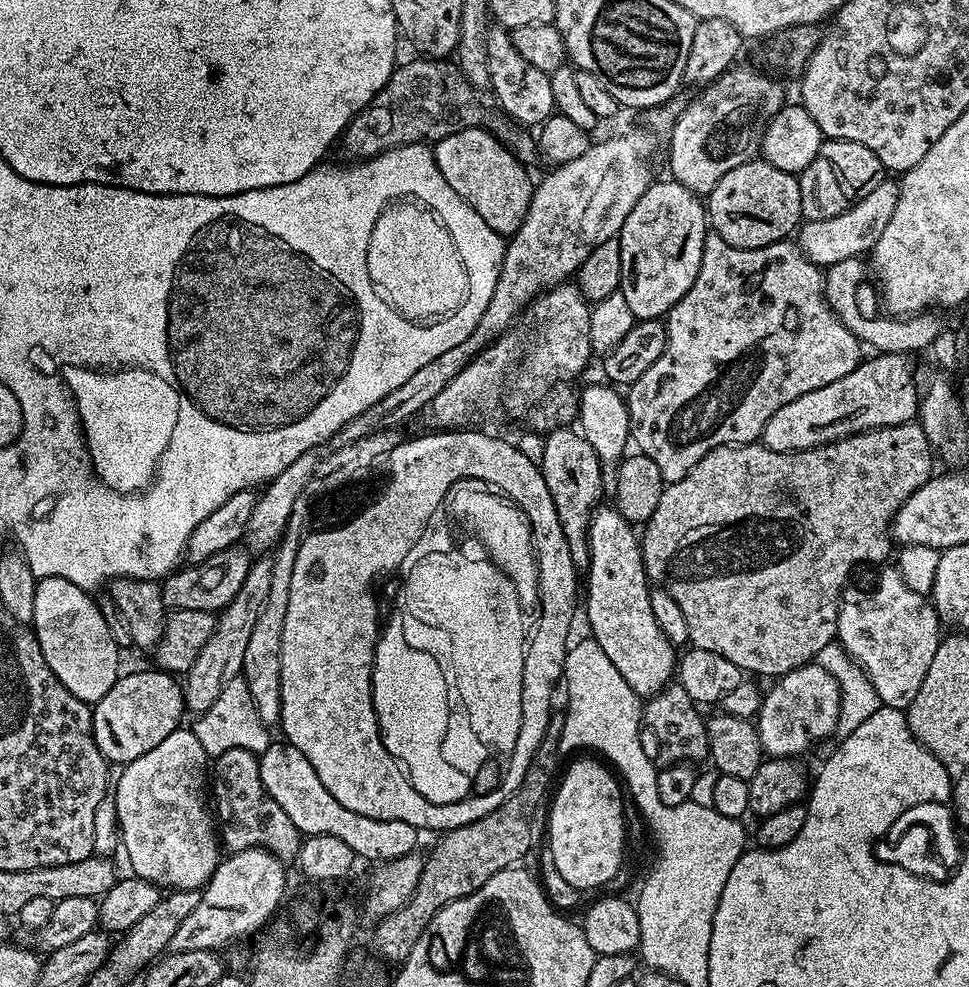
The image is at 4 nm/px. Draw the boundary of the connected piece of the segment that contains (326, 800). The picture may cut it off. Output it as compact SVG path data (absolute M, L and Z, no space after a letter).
M273 742L266 751L259 753L258 759L262 786L266 786L270 798L274 798L274 802L286 810L290 822L294 822L294 826L305 837L330 834L330 838L346 842L346 846L350 846L350 850L354 850L361 861L383 862L411 856L417 851L418 829L410 826L410 822L366 818L366 814L354 814L354 810L346 810L346 806L342 806L342 802L338 802L338 798L334 798L330 790L322 786L318 774L314 774L314 766L306 762L306 754L302 754L298 746Z

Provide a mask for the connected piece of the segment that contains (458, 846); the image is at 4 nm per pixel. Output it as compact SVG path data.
M553 715L538 750L534 750L524 765L524 777L522 782L518 782L515 792L508 795L502 806L478 818L478 822L443 833L437 839L440 841L433 846L432 853L423 857L420 877L412 896L398 910L375 921L372 948L386 963L396 966L408 957L410 950L414 950L414 942L422 938L422 930L426 930L430 918L434 918L442 906L458 898L466 898L466 894L474 894L474 890L490 882L494 874L517 867L523 861L520 859L545 839L550 793L558 776L556 763L562 755L560 731L563 725L563 715Z

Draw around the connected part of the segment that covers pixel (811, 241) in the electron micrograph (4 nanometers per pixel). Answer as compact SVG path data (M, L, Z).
M886 178L880 183L878 190L870 190L866 198L851 204L846 210L842 210L842 214L834 214L834 218L804 220L798 229L798 243L802 254L810 262L827 266L846 258L863 257L871 253L878 238L882 238L882 230L886 230L886 222L890 222L894 215L894 206L898 206L899 197L899 183L895 179Z

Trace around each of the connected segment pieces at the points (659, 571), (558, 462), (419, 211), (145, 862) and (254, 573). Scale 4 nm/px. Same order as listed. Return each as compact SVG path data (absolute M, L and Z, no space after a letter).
M916 422L875 428L823 444L820 448L805 448L794 452L775 452L765 448L760 442L723 444L707 452L688 471L686 478L665 487L654 514L650 514L648 523L642 528L640 552L644 555L644 571L647 572L649 581L663 586L674 598L674 602L678 602L678 607L686 617L691 647L714 650L714 654L722 654L722 658L734 662L734 666L738 666L741 673L751 674L753 677L779 678L804 664L813 663L819 657L820 651L836 640L836 619L845 595L844 583L847 582L848 575L859 564L883 565L892 548L894 552L894 541L890 535L892 519L910 498L910 494L914 494L914 490L932 479L932 460L934 461L934 453L930 442Z
M572 426L553 428L544 436L539 466L542 478L546 478L546 487L550 489L550 498L554 498L554 506L558 506L558 518L566 533L566 546L570 546L570 558L574 558L577 569L587 569L588 528L594 509L601 503L605 469L598 454L594 454L594 446L590 446L584 435Z
M414 203L410 208L395 208L380 220L379 228L372 238L373 263L370 270L370 282L379 297L391 299L395 312L413 322L431 322L437 319L434 310L446 309L446 306L461 304L468 293L466 270L458 258L458 250L454 250L454 242L450 234L436 217L436 213L427 207Z
M184 726L176 728L166 734L166 738L162 738L154 750L146 750L142 758L134 758L123 765L121 772L124 773L114 780L114 795L122 852L128 855L131 875L149 880L161 890L203 889L222 859L222 848L218 843L218 828L210 811L210 796L206 791L210 784L210 757L194 732Z
M253 559L238 594L234 594L234 598L230 598L225 608L220 609L214 634L210 634L210 639L206 641L206 646L202 646L194 666L190 666L182 680L184 707L189 713L199 714L210 710L222 694L224 686L228 682L234 682L243 673L246 645L254 630L254 622L258 622L258 614L262 614L262 606L266 606L266 598L270 595L271 569L271 559Z

